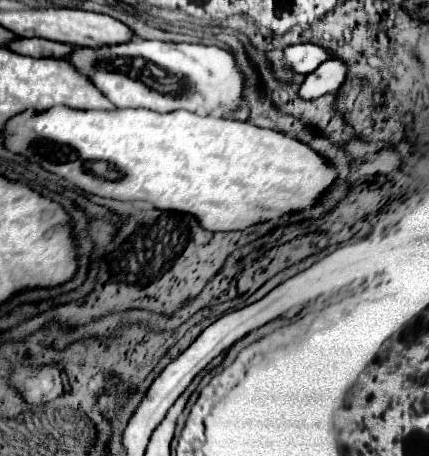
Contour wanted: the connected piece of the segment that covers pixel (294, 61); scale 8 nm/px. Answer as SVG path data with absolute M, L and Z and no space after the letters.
M301 43L301 45L291 45L285 49L285 61L287 67L291 67L297 73L311 73L315 71L323 61L333 59L333 55L315 43Z

